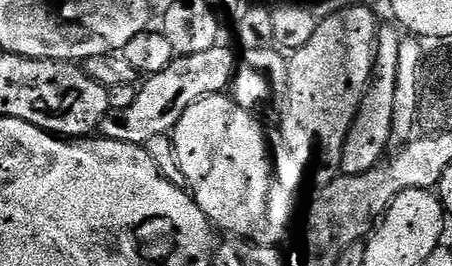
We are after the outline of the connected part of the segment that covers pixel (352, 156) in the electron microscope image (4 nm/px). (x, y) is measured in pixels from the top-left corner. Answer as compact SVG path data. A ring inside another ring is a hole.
M383 29L376 51L376 77L366 91L358 115L344 140L344 156L340 167L342 174L364 173L377 167L387 157L386 149L392 145L394 115L398 111L400 89L398 87L398 48L400 35L394 30Z

